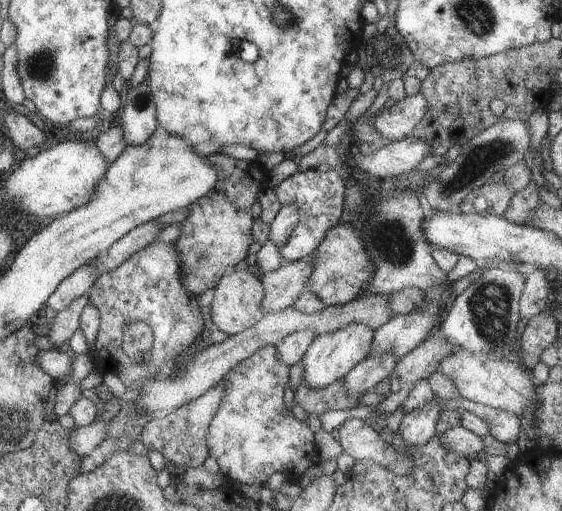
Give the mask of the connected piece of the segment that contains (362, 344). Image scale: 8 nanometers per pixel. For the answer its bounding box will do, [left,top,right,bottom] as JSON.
[300,323,376,389]

